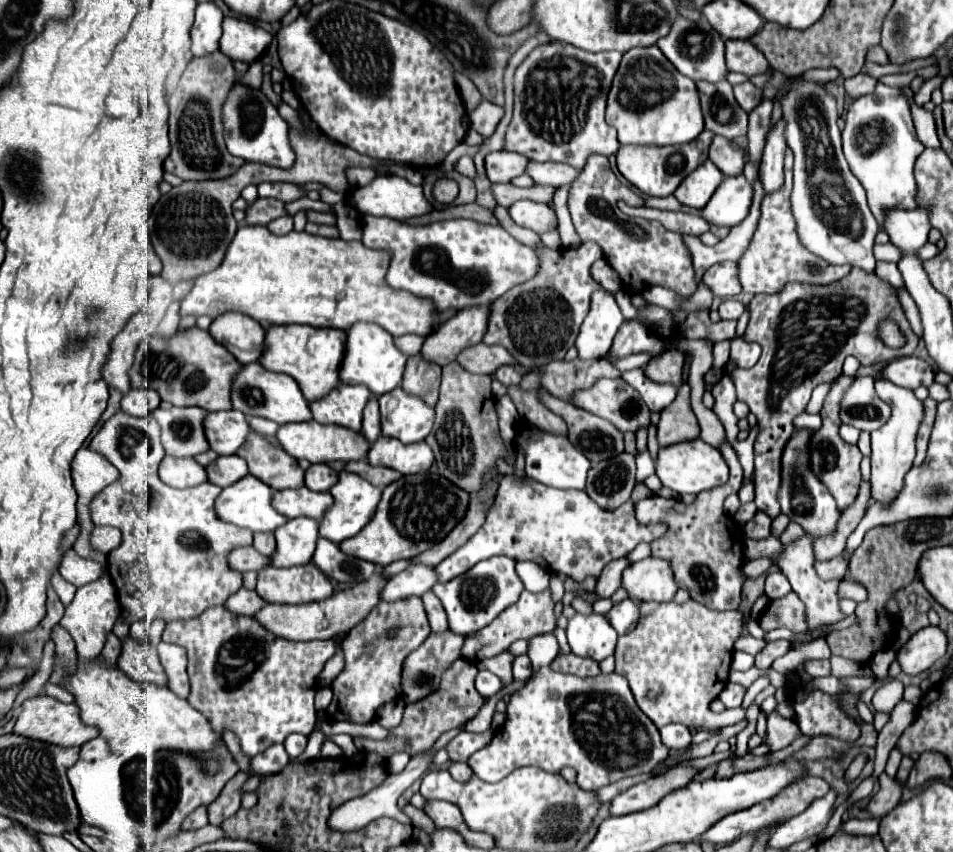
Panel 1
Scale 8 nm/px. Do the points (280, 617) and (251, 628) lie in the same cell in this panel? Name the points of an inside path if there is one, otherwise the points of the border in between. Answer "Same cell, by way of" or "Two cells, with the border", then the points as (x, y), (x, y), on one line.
Two cells, with the border (255, 616), (258, 622), (262, 623), (262, 626), (265, 626), (279, 637), (287, 638), (288, 640), (333, 639)

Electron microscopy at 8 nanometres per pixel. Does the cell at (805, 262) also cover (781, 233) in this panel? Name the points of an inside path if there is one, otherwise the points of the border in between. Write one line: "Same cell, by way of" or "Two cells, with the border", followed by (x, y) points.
Same cell, by way of (794, 248)

